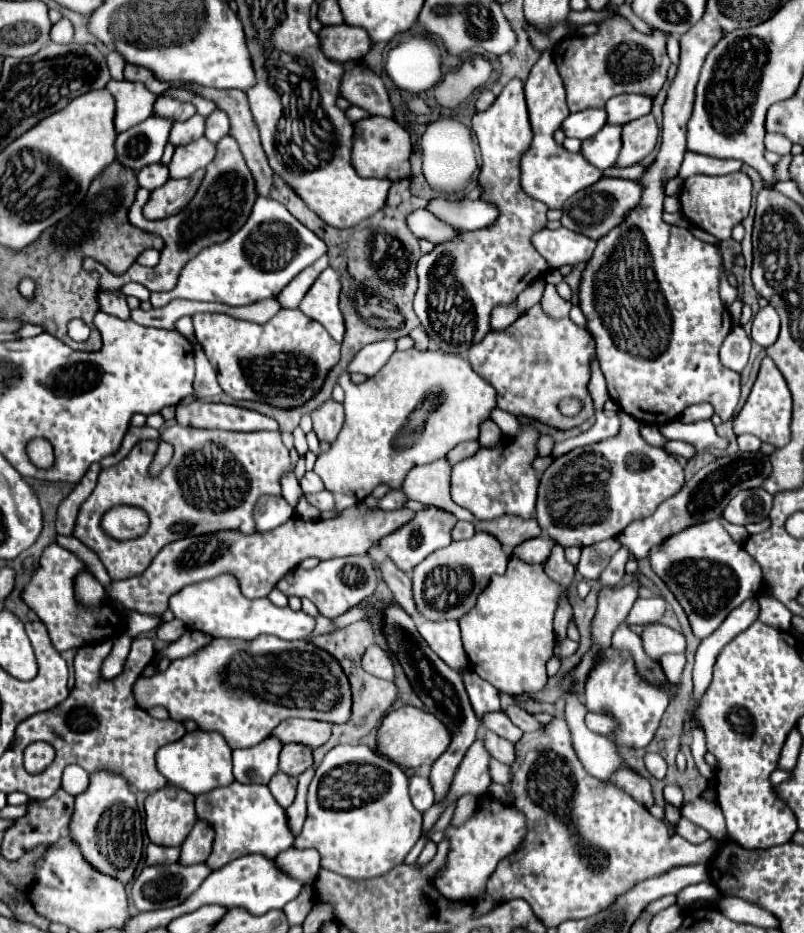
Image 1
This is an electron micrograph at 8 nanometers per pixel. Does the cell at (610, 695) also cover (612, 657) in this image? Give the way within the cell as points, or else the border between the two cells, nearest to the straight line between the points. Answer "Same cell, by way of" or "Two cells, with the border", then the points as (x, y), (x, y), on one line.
Same cell, by way of (609, 693)

